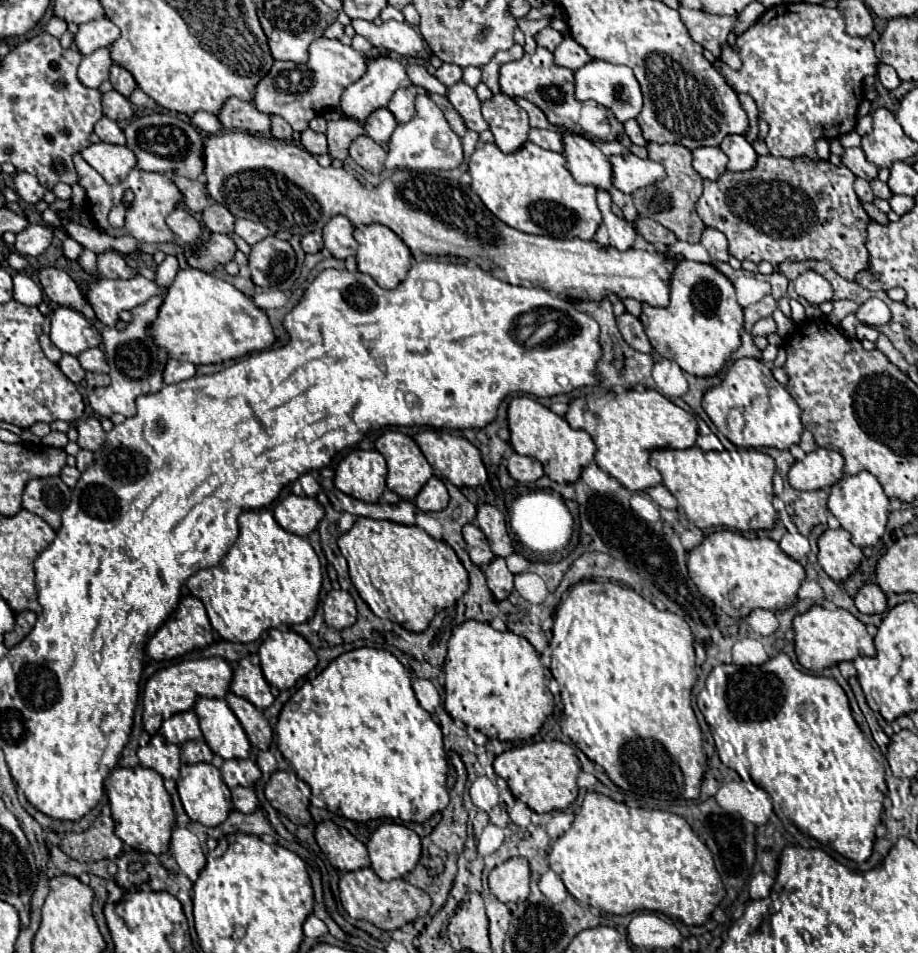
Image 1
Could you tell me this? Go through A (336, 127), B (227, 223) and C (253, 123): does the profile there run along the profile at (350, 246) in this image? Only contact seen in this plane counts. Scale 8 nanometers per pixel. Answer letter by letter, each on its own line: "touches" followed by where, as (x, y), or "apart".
A: apart
B: apart
C: apart

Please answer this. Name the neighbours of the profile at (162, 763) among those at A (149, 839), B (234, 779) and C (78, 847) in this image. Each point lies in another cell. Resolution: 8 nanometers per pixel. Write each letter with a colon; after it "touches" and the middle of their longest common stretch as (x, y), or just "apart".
A: touches (152, 770)
B: apart
C: apart

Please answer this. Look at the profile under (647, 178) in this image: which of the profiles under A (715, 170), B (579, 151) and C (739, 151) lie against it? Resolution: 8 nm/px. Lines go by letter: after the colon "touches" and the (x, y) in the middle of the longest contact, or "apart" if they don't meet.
A: apart
B: touches (612, 171)
C: apart

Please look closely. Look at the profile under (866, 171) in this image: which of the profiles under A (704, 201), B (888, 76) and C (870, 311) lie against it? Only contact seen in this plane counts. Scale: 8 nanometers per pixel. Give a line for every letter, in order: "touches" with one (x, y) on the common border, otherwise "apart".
A: touches (850, 170)
B: apart
C: apart

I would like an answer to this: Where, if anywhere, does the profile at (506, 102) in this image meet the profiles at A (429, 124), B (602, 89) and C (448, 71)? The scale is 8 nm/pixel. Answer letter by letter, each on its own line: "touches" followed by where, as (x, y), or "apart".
A: apart
B: apart
C: apart

